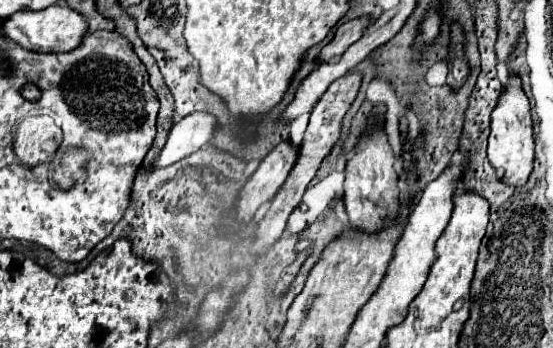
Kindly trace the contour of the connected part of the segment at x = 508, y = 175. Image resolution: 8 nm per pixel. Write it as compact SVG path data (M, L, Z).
M510 74L510 84L502 92L498 106L492 112L492 132L488 138L488 160L496 170L504 170L500 180L512 186L524 186L534 166L534 130L530 102L520 88L520 78Z

